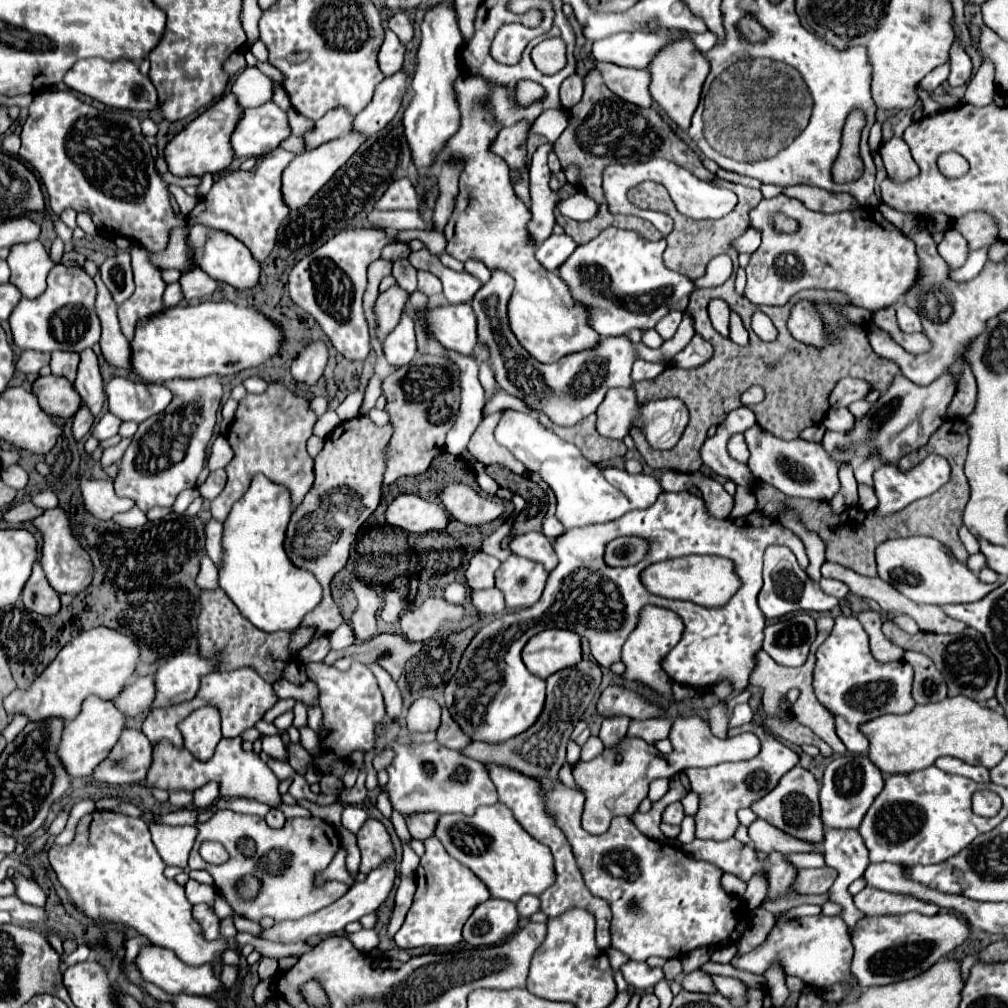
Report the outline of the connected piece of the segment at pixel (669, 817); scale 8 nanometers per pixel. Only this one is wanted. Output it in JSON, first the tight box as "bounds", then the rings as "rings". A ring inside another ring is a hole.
{"bounds":[662,803,684,825],"rings":[[[672,803],[666,807],[666,811],[662,813],[662,821],[670,823],[670,825],[680,825],[684,819],[684,809],[682,803]]]}

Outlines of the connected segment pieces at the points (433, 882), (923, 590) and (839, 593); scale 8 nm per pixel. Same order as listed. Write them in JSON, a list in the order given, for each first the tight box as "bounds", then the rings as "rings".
[{"bounds":[394,837,490,949],"rings":[[[430,837],[424,841],[426,853],[422,855],[420,867],[416,871],[416,895],[414,903],[404,919],[404,925],[394,935],[400,949],[410,947],[452,947],[462,941],[462,927],[472,911],[490,899],[488,887],[460,861],[452,859],[440,839]]]},{"bounds":[876,537,998,603],"rings":[[[904,537],[884,541],[876,549],[876,565],[878,577],[896,587],[914,603],[974,603],[998,587],[998,583],[986,585],[978,581],[978,577],[964,563],[960,563],[940,541],[932,537]]]},{"bounds":[820,577,848,601],"rings":[[[822,577],[822,579],[820,579],[820,587],[822,587],[828,595],[834,595],[834,597],[840,599],[840,601],[844,601],[846,595],[848,595],[848,587],[846,587],[842,581],[836,581],[836,579],[826,579],[826,577]]]}]

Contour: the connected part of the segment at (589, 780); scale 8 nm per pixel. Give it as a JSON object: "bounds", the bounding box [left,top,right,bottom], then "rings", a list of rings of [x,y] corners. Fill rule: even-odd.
{"bounds":[574,737,674,835],"rings":[[[624,737],[618,745],[606,747],[598,757],[592,761],[580,761],[574,765],[574,779],[582,787],[586,795],[586,807],[582,815],[582,827],[592,833],[600,835],[606,833],[610,827],[612,817],[616,815],[632,815],[640,801],[648,795],[648,785],[652,779],[658,777],[672,777],[674,771],[668,767],[668,761],[654,745],[646,743],[638,737]]]}

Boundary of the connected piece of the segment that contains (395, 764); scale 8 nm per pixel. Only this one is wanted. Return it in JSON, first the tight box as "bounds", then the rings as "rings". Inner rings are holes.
{"bounds":[376,719,498,817],"rings":[[[386,719],[382,729],[378,731],[376,741],[376,753],[382,751],[384,745],[392,745],[396,751],[394,761],[386,769],[390,775],[390,781],[386,785],[386,793],[390,797],[392,807],[402,815],[410,817],[416,813],[462,813],[462,815],[474,815],[474,811],[480,805],[492,805],[498,801],[496,787],[492,779],[488,777],[486,767],[480,761],[468,759],[458,751],[440,747],[438,743],[422,743],[422,745],[398,745],[396,739],[404,733],[404,725]]]}

